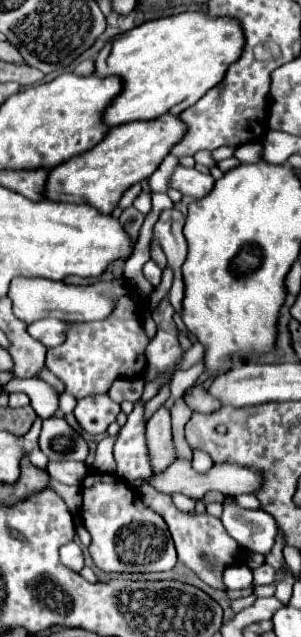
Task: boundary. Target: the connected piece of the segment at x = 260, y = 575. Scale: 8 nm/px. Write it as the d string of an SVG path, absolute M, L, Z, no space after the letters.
M268 563L260 565L260 567L254 569L252 573L254 573L254 581L256 581L256 585L268 585L268 583L274 581L274 567L268 565Z

